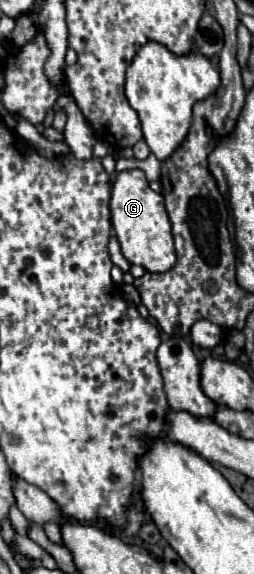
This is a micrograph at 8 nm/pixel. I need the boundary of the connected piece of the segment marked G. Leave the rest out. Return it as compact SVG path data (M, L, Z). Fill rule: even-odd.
M132 169L132 171L122 171L118 175L116 183L112 185L110 211L112 211L114 235L120 241L122 255L132 265L140 265L152 273L164 273L174 267L176 251L172 239L172 223L166 213L164 197L150 189L144 171Z

